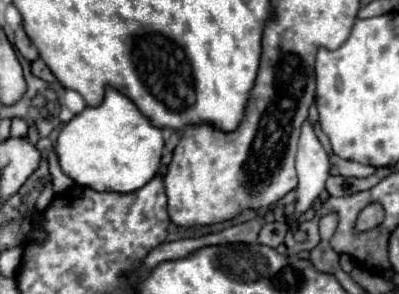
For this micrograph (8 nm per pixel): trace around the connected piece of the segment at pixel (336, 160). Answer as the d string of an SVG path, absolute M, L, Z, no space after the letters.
M329 155L329 161L345 177L365 177L365 175L373 175L373 171L375 171L369 165L361 165L361 163L355 163L355 161L347 161L347 159L341 159L337 155Z

